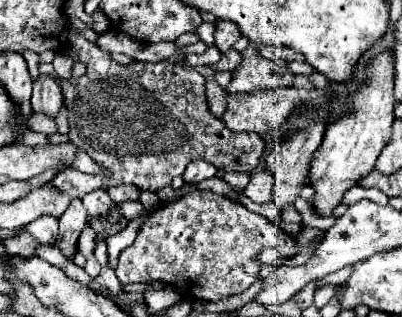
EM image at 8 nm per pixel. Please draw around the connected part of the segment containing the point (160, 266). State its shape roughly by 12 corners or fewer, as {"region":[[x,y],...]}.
{"region":[[212,191],[154,207],[120,253],[124,285],[218,301],[294,237]]}

